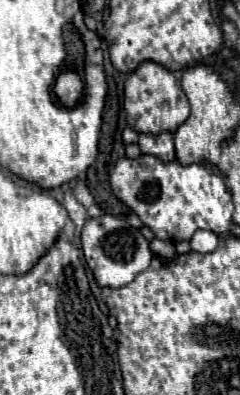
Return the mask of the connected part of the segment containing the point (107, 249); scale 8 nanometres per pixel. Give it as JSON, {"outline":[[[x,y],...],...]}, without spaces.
{"outline":[[[102,215],[86,221],[82,229],[82,251],[100,287],[128,285],[138,273],[146,271],[152,261],[152,249],[146,237],[128,221],[114,215]]]}

